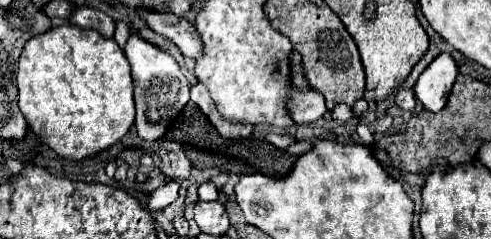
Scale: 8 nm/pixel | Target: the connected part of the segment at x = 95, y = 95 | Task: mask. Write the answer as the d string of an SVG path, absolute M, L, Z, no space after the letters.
M61 25L47 33L35 35L27 41L17 73L19 109L33 133L41 135L45 143L65 159L85 159L101 149L117 143L135 123L135 103L131 71L123 49L111 37L103 37L95 29L79 29L75 25Z

